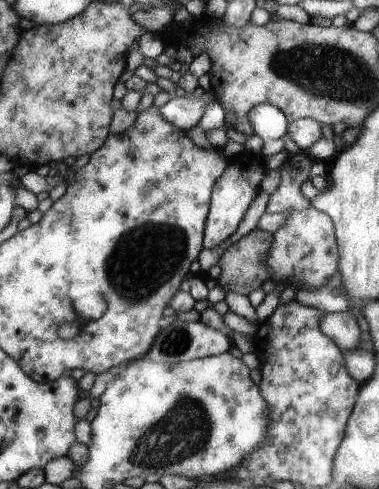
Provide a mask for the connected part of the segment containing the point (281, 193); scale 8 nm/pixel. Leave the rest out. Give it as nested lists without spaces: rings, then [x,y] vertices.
[[[304,152],[291,154],[289,159],[279,167],[281,183],[275,193],[269,197],[266,212],[282,213],[287,209],[303,210],[311,205],[311,201],[302,195],[302,183],[309,179],[310,167],[314,164]]]

